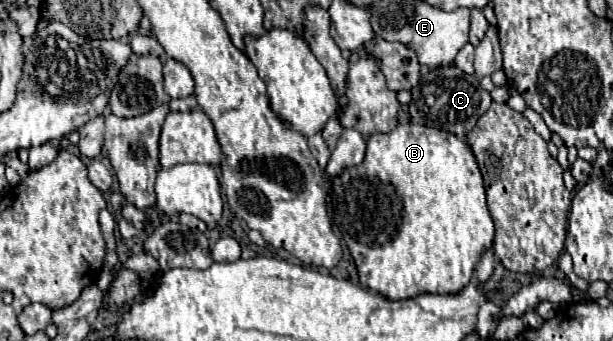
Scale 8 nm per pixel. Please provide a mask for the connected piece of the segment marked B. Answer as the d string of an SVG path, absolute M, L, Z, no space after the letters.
M399 124L395 130L391 130L387 134L371 134L369 140L367 140L367 154L365 154L363 162L359 166L345 168L339 178L343 182L345 204L347 204L347 214L341 216L339 230L341 230L341 236L343 236L345 244L351 250L351 256L353 256L355 264L357 264L361 286L365 286L369 290L375 290L375 292L379 292L381 296L385 296L389 300L413 298L413 296L425 294L425 292L429 292L429 294L455 294L455 292L459 292L469 284L469 280L475 272L475 266L479 264L481 254L485 254L485 250L493 248L495 228L493 228L491 214L487 210L481 170L477 166L477 160L473 158L473 150L469 150L469 144L465 140L457 138L451 132L421 126L421 124Z

